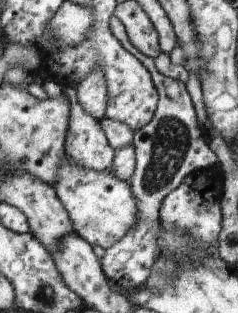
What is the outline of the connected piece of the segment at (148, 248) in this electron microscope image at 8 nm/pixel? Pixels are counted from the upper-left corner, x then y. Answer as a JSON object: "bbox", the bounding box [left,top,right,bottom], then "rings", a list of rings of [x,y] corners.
{"bbox":[101,16,219,290],"rings":[[[116,16],[110,17],[110,30],[150,73],[153,85],[158,86],[160,100],[157,102],[158,114],[145,127],[136,131],[133,147],[136,151],[136,170],[129,184],[137,198],[137,224],[125,234],[122,240],[111,246],[101,258],[101,267],[107,278],[120,286],[122,290],[134,290],[144,286],[151,276],[151,270],[161,254],[157,242],[161,230],[161,204],[166,195],[182,184],[190,175],[198,175],[202,180],[210,175],[211,167],[219,162],[218,157],[204,140],[195,108],[186,90],[186,85],[179,80],[164,77],[155,67],[153,58],[142,54],[128,38],[124,24]]]}

